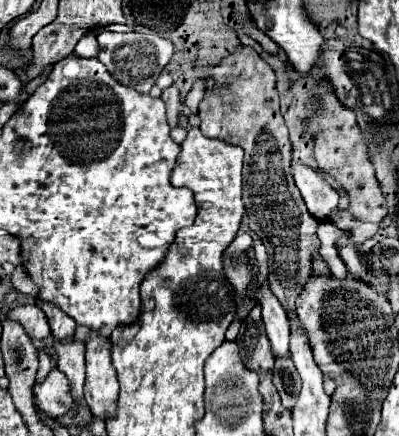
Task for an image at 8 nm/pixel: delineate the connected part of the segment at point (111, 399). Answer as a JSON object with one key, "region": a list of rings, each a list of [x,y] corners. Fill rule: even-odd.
{"region":[[[98,334],[86,340],[86,402],[96,418],[114,418],[118,404],[118,380],[110,362],[110,342]]]}

